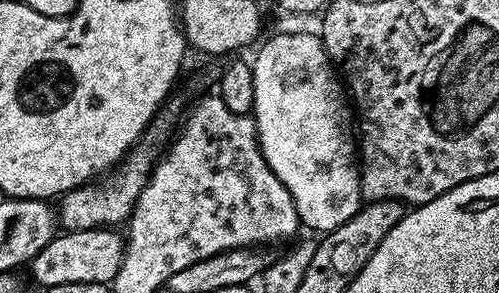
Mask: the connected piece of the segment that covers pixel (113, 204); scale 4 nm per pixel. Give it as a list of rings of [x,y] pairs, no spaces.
[[[170,106],[163,107],[146,128],[144,133],[145,142],[135,144],[118,161],[116,167],[105,179],[101,182],[84,184],[80,188],[74,188],[72,191],[65,193],[60,200],[62,205],[59,203],[56,208],[61,227],[65,231],[75,232],[76,230],[88,230],[89,228],[101,228],[103,226],[118,226],[114,224],[125,225],[134,212],[136,202],[140,198],[151,172],[154,171],[156,163],[154,148],[159,147],[158,149],[161,149],[175,135],[179,120],[180,116],[177,116],[170,109]]]

